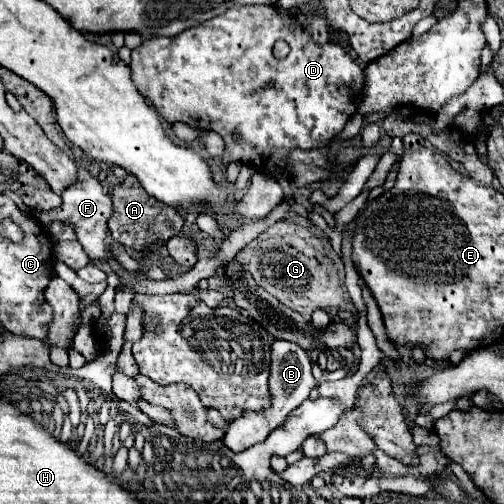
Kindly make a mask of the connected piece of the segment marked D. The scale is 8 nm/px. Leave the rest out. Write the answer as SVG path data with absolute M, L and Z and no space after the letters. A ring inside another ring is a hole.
M278 4L234 6L224 16L188 28L174 38L144 40L140 48L132 50L132 82L164 122L184 122L192 128L220 134L226 142L222 154L226 166L230 162L252 164L270 178L286 178L286 174L292 174L288 166L290 150L324 148L344 130L364 98L364 70L340 44L328 38L328 32L328 22L320 14L302 14L298 8L286 10ZM276 40L290 44L290 54L284 60L272 56Z

